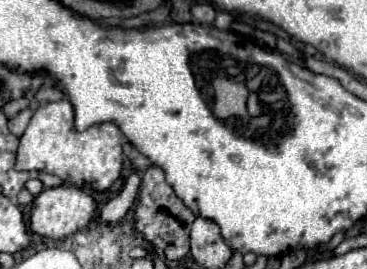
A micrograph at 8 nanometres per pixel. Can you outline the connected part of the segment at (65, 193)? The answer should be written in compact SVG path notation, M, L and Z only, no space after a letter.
M60 185L52 189L44 189L32 203L32 217L30 217L30 229L34 233L52 237L52 239L62 239L68 237L80 229L84 229L96 215L96 199L82 189L70 185Z

